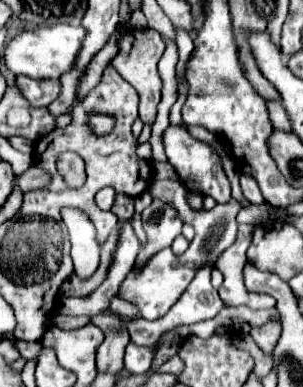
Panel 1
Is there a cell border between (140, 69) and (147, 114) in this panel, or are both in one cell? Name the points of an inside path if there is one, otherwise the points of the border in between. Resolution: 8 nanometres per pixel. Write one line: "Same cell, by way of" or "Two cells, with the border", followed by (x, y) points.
Same cell, by way of (145, 92)

